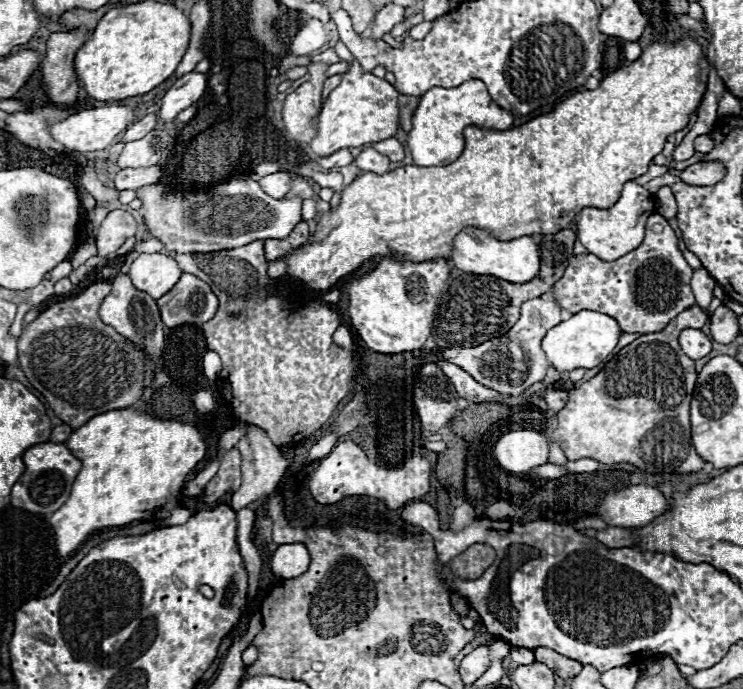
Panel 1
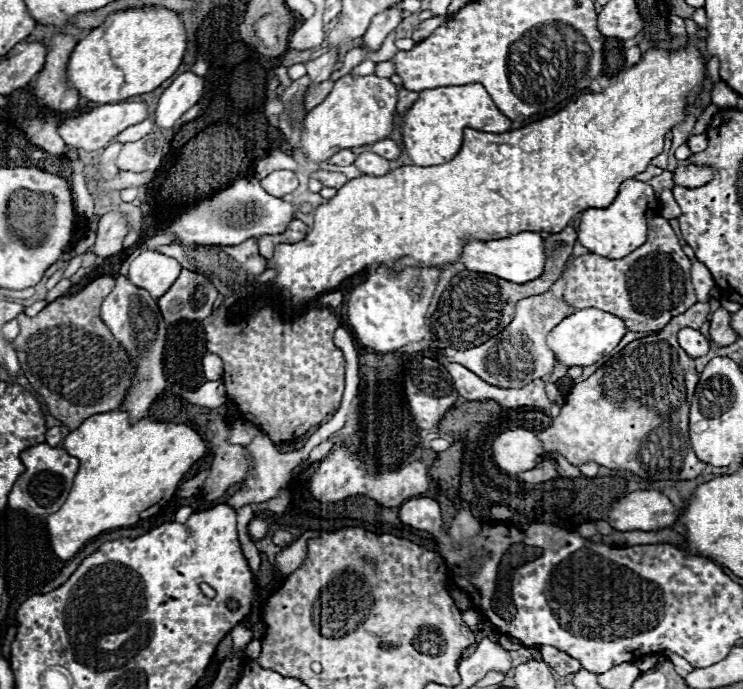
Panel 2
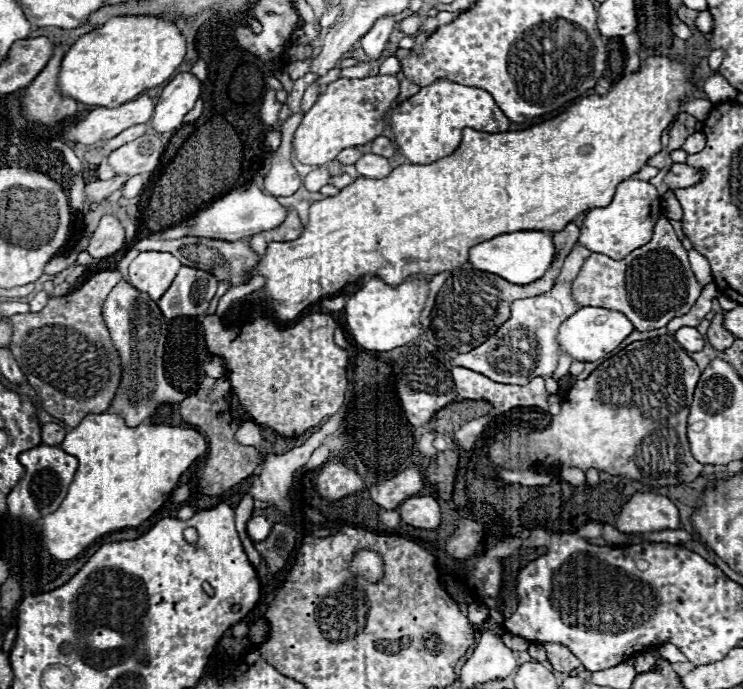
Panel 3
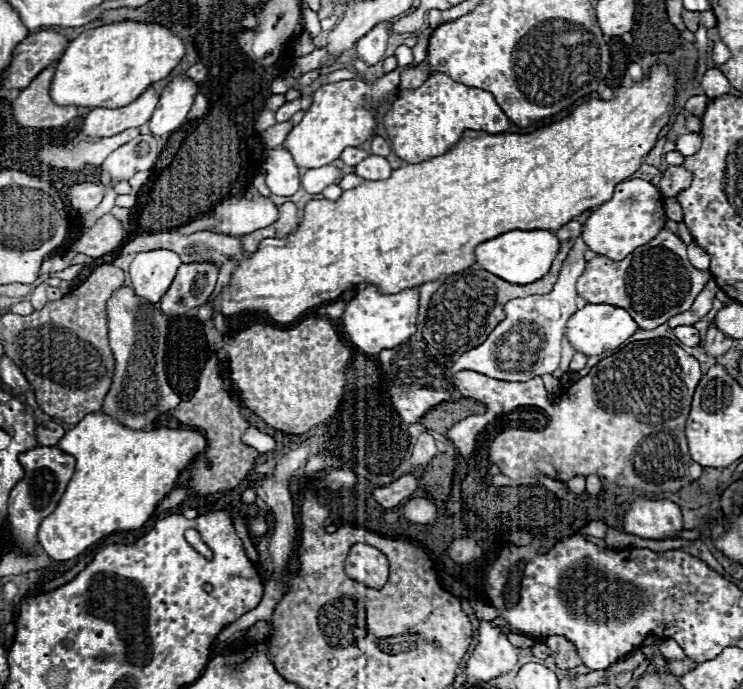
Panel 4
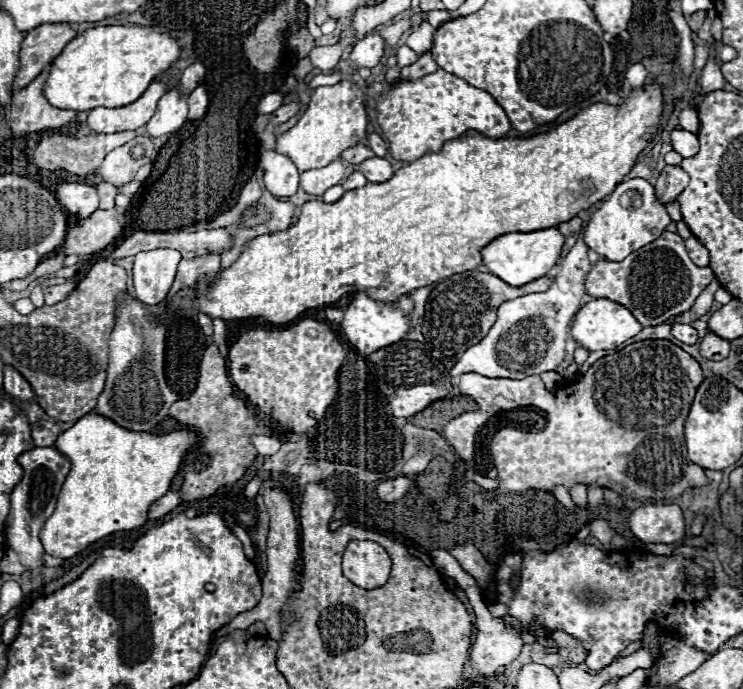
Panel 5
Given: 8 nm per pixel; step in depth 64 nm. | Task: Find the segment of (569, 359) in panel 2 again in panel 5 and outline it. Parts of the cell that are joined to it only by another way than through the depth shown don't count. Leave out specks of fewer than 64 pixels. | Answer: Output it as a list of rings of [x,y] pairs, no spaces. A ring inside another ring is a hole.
[[[592,300],[578,314],[572,324],[572,334],[580,346],[594,350],[612,350],[636,336],[642,324],[632,312],[614,300]]]

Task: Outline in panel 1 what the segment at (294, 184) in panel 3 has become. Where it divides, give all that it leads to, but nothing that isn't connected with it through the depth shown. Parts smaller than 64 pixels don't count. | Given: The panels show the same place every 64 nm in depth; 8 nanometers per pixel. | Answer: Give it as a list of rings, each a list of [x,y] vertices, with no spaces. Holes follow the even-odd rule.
[[[276,172],[276,174],[270,174],[270,176],[264,176],[260,180],[260,186],[262,190],[272,196],[272,198],[284,198],[290,188],[292,188],[292,176],[288,172]]]

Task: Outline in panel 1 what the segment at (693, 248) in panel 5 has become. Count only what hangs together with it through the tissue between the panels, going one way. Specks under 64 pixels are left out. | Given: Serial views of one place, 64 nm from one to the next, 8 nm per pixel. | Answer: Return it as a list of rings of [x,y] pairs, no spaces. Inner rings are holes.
[[[705,268],[694,271],[690,286],[695,296],[696,304],[704,308],[707,314],[710,314],[708,309],[713,298],[713,288],[715,285],[716,281]]]

